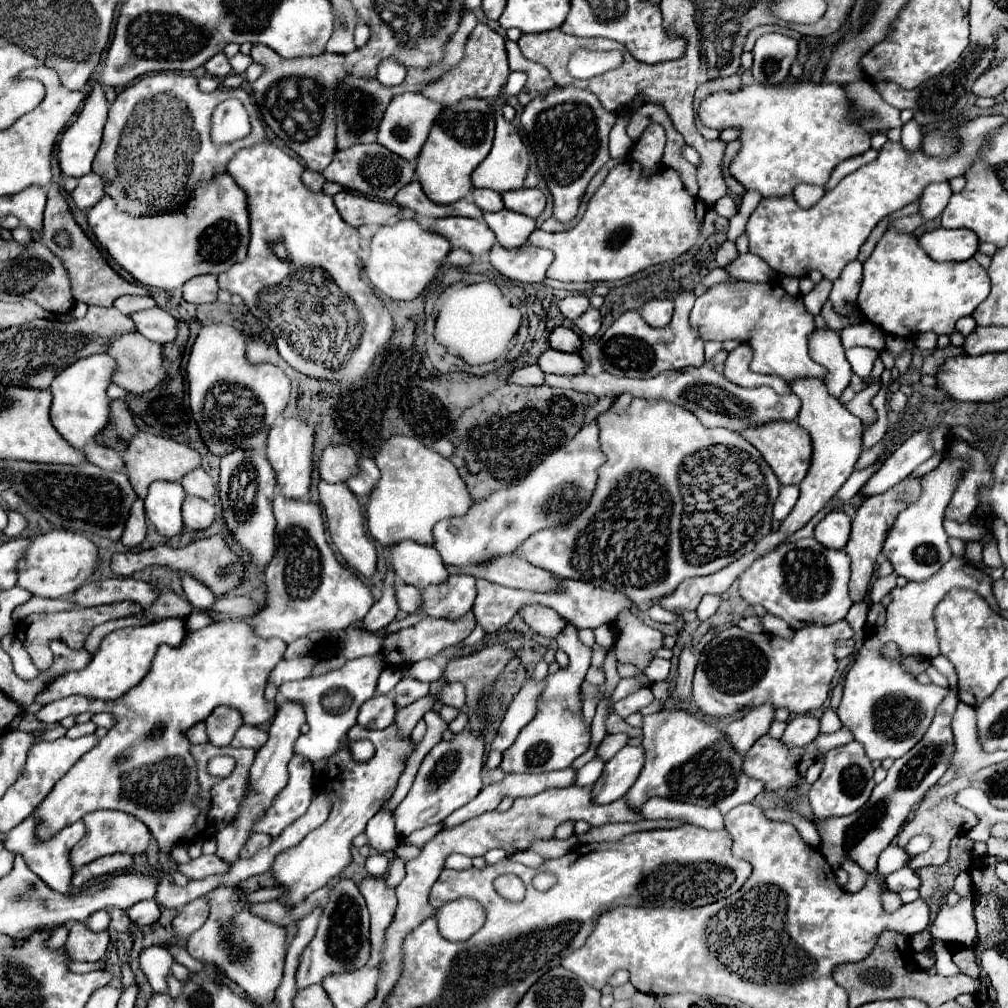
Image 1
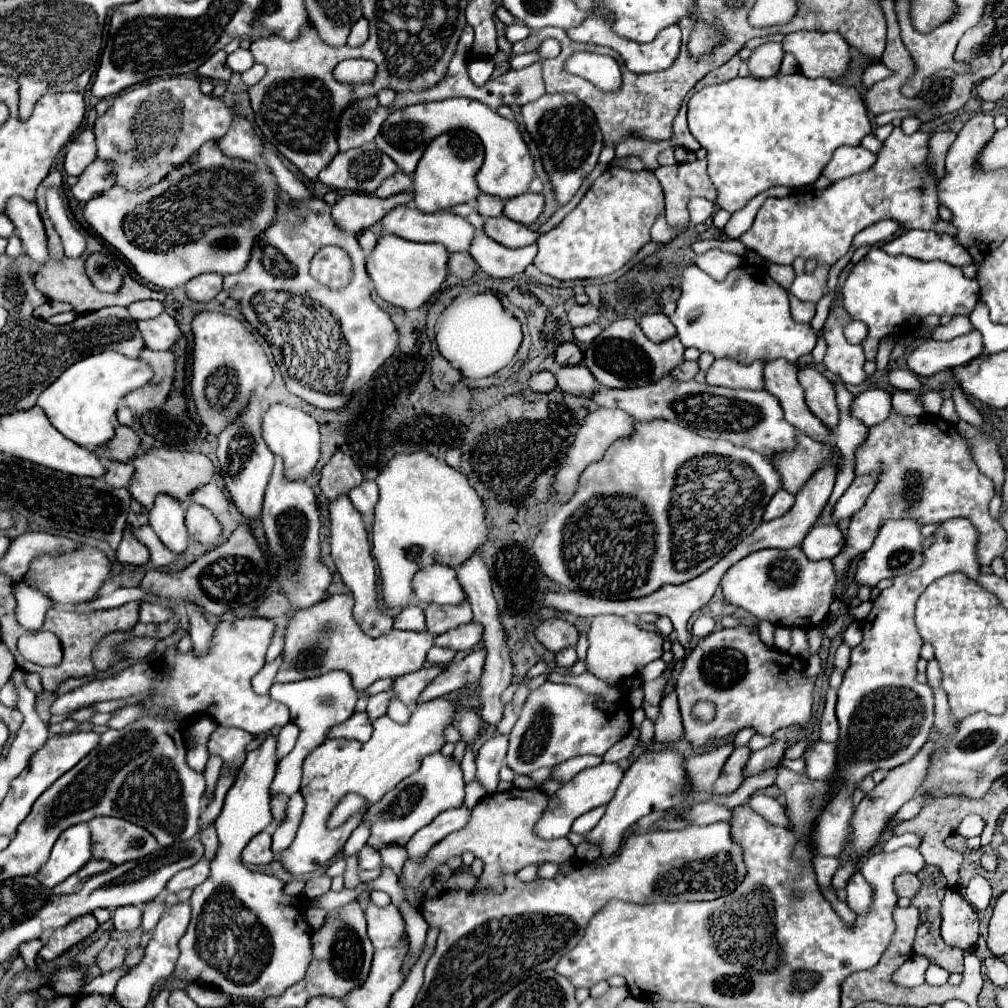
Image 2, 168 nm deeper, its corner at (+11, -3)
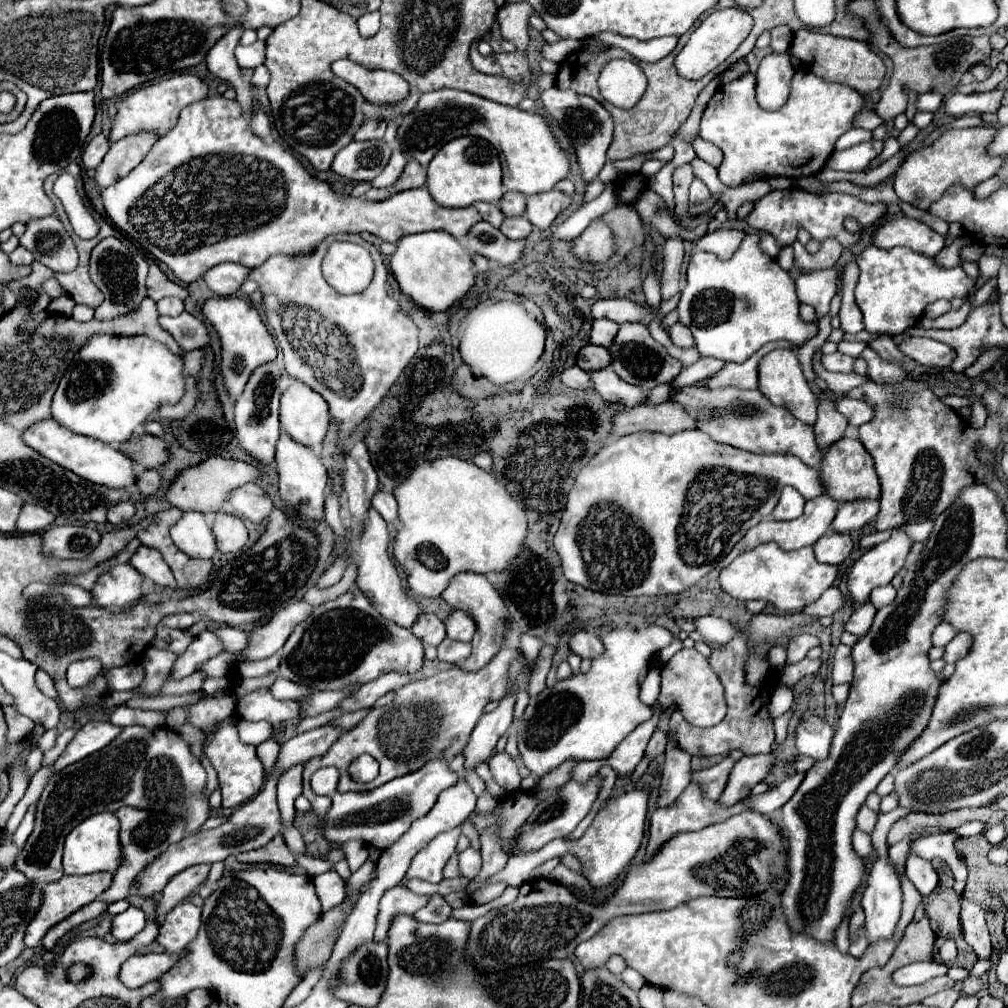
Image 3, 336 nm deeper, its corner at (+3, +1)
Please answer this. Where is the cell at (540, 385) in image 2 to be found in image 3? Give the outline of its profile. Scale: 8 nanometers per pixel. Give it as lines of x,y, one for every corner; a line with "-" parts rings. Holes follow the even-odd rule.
571,366
567,370
561,372
561,382
569,388
579,388
579,390
585,390
585,388
591,388
591,380
587,376
585,370
577,368
577,366

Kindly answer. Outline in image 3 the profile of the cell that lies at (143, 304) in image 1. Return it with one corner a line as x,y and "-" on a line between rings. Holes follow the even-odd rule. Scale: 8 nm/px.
161,298
157,302
157,310
159,310
159,314
179,316
183,312
183,302
179,298

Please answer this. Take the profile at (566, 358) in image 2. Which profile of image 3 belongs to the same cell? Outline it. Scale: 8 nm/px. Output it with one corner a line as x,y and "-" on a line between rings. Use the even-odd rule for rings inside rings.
587,344
587,346
583,346
583,348
579,350
575,362
577,362
577,366
579,366
581,370
589,372
589,370
595,370
595,368
605,368
605,366
609,366
611,358
607,356
607,350
605,350
605,348
595,346
595,344

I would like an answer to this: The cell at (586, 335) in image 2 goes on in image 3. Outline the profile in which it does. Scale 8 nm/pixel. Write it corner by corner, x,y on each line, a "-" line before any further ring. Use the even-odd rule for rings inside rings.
593,320
591,344
597,344
597,346
611,344
611,338
615,338
617,330
619,330
619,324
615,324
611,320

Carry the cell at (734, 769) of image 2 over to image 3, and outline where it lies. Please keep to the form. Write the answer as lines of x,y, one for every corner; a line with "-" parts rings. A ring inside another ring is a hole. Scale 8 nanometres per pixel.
727,756
727,758
723,758
719,764
715,764
711,768
693,772
691,778
705,790
707,798
719,800
719,796
723,794
723,790
727,786
727,780
729,780
729,774
731,774
733,766
735,766
735,760
731,756

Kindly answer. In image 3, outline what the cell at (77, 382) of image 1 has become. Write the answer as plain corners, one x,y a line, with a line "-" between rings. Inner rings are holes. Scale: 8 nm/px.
93,336
61,378
51,412
55,420
75,434
97,438
105,444
121,444
161,404
177,402
183,396
181,372
181,358
145,336

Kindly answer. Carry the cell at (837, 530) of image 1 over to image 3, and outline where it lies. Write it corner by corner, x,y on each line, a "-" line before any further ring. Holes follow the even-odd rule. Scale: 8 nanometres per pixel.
829,532
813,544
815,556
823,564
841,564
849,556
851,548
853,540
849,534
843,532

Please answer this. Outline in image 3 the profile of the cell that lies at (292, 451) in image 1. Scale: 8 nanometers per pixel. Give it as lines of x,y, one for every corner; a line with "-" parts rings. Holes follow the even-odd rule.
293,382
281,396
281,428
297,444
317,448
323,444
331,416
325,400
305,384

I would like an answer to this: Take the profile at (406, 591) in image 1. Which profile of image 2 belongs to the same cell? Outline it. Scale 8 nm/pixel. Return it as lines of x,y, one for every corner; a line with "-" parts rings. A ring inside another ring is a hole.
407,606
407,608
395,618
395,628
397,628
397,630
413,630
413,632
423,632
423,630
427,630
423,610
421,610
419,606

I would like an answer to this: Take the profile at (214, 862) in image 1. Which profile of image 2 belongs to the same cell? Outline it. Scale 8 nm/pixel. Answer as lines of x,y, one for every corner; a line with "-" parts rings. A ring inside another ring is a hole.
201,860
197,862
195,866
183,870
183,872
177,872
169,882
167,882
167,890
169,892
179,892
179,890
185,890
185,888
195,888
199,886
201,882
205,882
205,878
209,876
209,860

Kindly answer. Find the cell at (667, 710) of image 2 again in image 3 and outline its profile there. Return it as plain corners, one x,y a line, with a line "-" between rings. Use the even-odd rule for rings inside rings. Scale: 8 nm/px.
667,740
665,762
661,768
661,786
659,786
659,806
673,804
683,788
691,782
691,754
685,752
677,740

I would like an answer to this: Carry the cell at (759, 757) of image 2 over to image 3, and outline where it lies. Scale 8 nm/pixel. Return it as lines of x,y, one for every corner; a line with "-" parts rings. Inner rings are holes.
753,754
753,756
743,756
731,770
729,782
725,792
721,794
721,802
725,806
731,806
743,798
747,798
751,794
751,788
759,782
765,780
765,776
769,774
769,770
775,764
775,754

